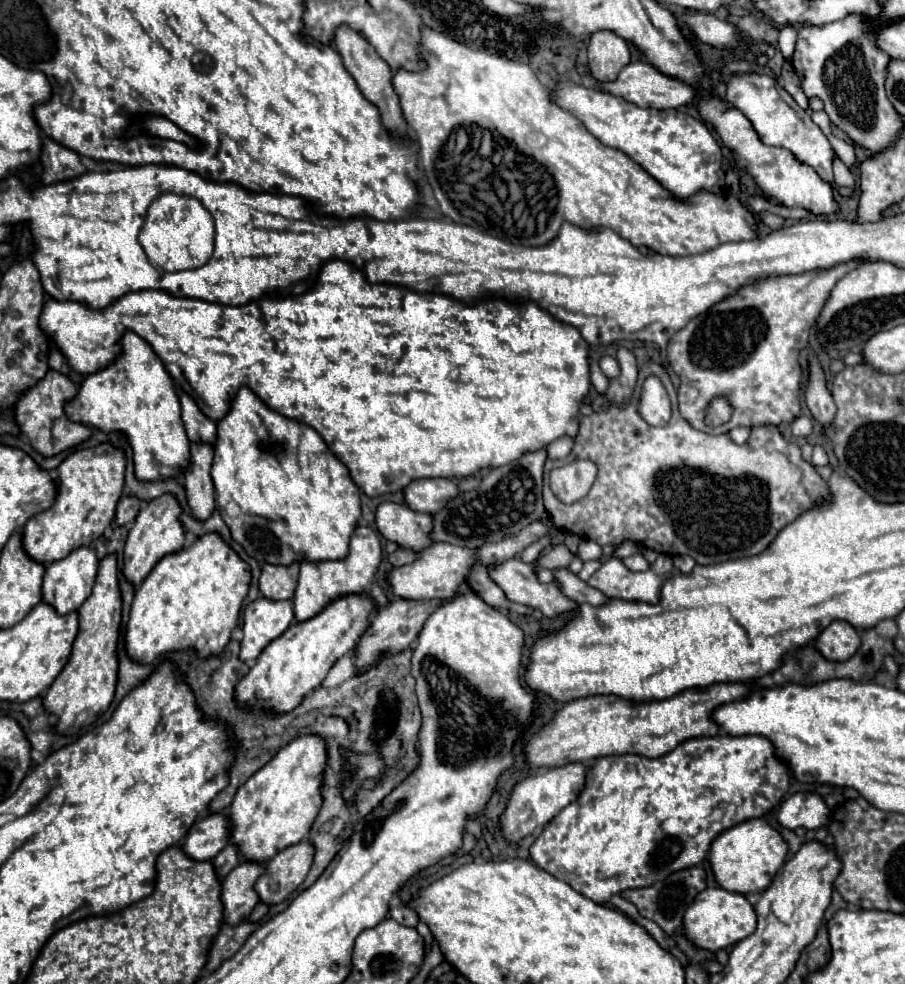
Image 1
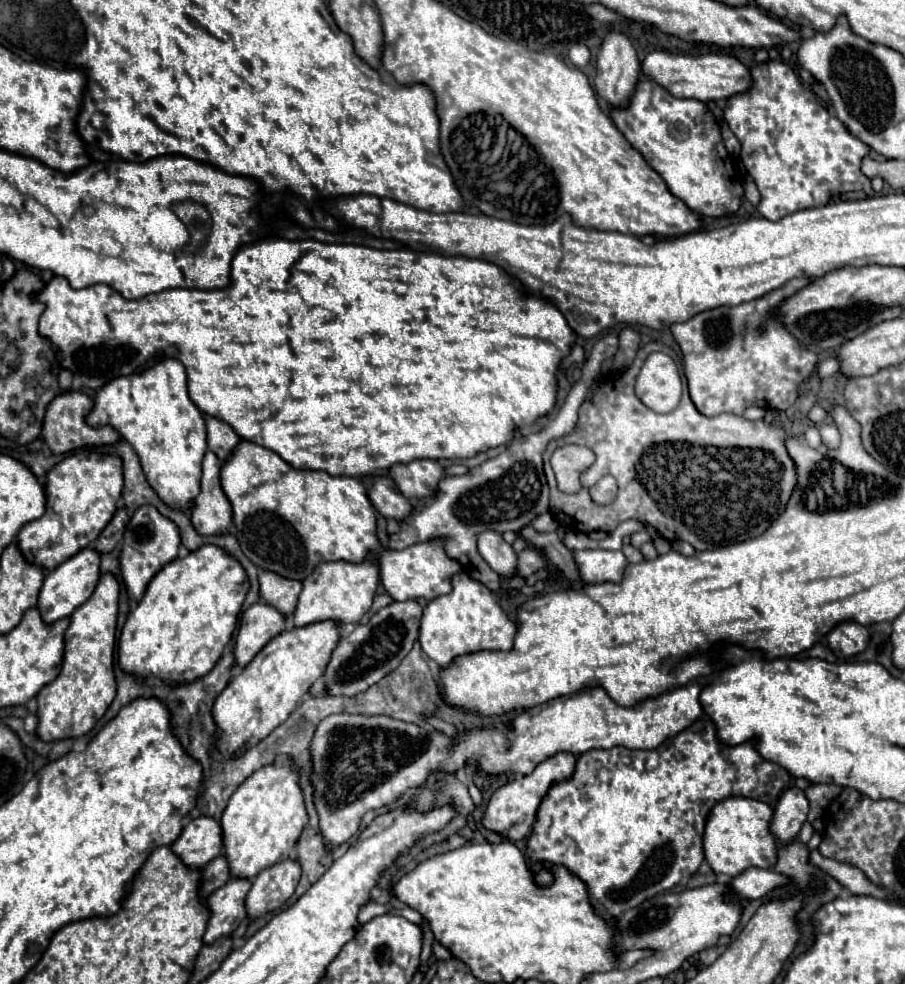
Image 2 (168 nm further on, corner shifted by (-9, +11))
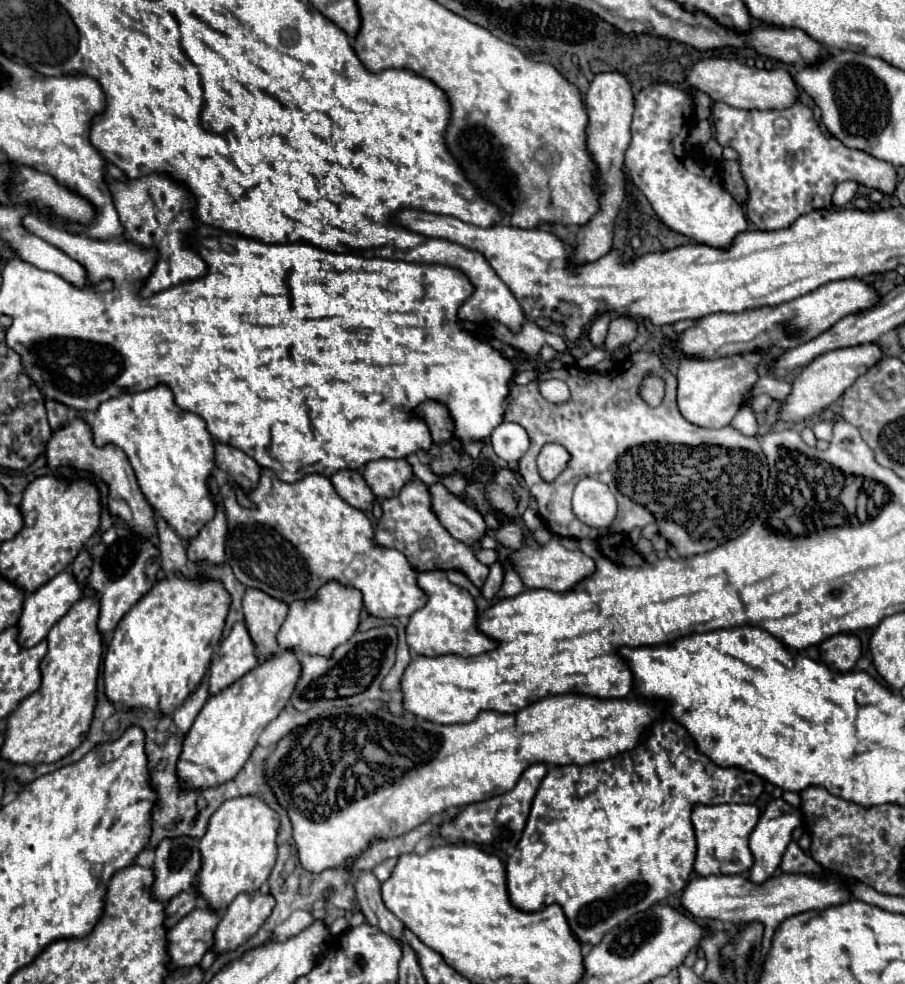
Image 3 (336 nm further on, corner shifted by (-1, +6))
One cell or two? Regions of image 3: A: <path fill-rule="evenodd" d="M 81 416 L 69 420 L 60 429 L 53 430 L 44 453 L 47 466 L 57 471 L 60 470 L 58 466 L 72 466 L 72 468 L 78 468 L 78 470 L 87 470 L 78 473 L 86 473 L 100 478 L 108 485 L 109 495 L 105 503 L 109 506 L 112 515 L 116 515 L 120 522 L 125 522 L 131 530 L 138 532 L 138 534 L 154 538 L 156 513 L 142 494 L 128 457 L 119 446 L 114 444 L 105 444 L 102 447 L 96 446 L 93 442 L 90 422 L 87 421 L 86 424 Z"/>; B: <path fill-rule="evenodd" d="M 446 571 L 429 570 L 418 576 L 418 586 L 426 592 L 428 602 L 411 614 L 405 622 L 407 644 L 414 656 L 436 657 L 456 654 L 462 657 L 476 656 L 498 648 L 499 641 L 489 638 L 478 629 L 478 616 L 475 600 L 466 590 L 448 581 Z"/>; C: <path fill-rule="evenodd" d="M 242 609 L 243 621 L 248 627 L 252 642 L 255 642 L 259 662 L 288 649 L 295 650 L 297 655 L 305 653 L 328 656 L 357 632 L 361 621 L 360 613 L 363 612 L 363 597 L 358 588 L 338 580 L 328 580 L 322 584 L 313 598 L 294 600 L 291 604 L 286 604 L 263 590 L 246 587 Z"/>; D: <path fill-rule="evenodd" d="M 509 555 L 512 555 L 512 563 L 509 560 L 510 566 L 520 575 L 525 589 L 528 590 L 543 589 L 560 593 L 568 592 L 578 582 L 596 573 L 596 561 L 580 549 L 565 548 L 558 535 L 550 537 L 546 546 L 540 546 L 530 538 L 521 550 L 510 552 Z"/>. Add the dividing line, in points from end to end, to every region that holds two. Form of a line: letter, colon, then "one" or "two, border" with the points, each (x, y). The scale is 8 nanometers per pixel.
A: one
B: one
C: two, border (289, 604), (287, 613), (276, 634), (278, 645), (281, 649)
D: one

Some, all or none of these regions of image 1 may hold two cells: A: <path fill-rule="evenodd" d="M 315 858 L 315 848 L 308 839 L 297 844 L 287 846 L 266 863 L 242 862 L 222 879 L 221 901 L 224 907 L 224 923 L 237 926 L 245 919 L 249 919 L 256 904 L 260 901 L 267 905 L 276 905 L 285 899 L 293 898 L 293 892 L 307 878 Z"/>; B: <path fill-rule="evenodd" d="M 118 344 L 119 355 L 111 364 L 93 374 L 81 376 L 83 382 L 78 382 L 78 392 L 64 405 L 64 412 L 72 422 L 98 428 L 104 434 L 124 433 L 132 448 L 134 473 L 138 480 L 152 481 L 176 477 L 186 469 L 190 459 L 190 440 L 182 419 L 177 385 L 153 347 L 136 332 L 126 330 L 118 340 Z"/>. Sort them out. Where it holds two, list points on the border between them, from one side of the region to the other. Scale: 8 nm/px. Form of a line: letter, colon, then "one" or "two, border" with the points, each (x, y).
A: two, border (266, 863), (263, 872), (254, 884), (255, 894), (259, 899)
B: one

